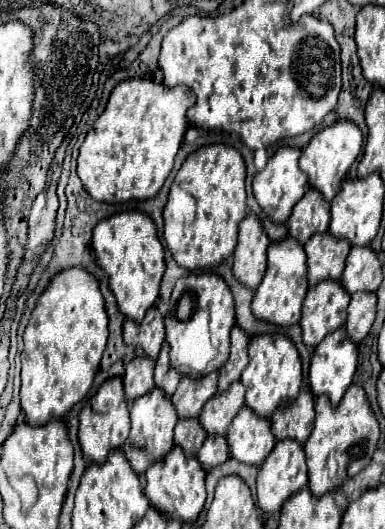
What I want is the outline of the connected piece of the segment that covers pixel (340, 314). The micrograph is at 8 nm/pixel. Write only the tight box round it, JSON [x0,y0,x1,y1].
[302,281,350,347]

